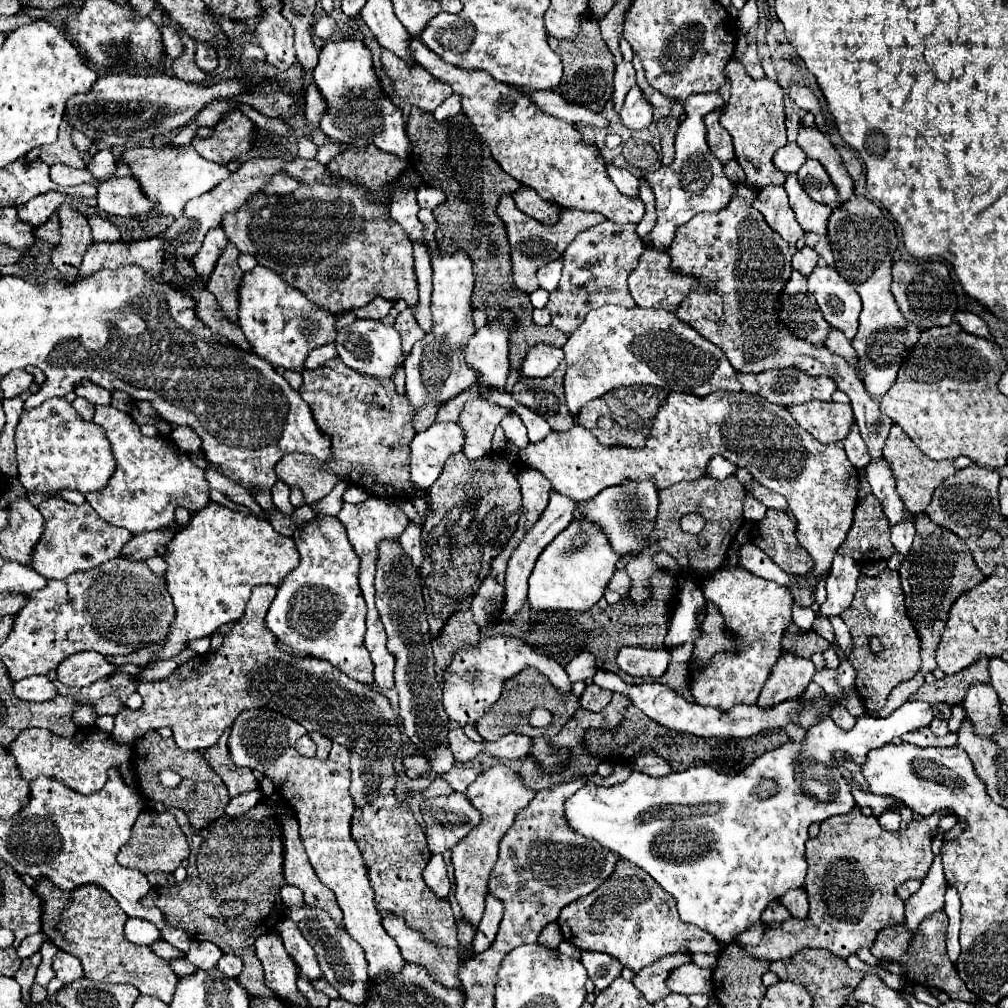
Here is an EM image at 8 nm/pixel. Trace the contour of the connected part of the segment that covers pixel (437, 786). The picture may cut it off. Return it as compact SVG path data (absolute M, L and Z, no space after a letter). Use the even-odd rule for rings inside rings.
M436 777L436 779L430 783L430 787L426 789L426 795L424 795L424 797L438 797L438 795L446 795L446 793L452 793L452 787L448 787L444 779Z

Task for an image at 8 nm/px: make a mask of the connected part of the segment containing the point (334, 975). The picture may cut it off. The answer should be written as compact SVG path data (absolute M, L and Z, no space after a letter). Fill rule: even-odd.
M312 905L288 907L288 917L298 925L304 937L308 937L312 949L316 949L316 959L320 961L324 979L340 993L340 997L362 1005L368 985L368 963L364 957L364 949L360 949L360 945L348 935L348 931L336 927L332 917L328 917L328 913L324 913L322 909L312 909Z

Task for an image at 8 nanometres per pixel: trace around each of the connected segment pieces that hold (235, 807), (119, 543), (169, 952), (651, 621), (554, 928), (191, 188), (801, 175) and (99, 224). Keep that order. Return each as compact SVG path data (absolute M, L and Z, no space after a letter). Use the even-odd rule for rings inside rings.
M256 789L256 791L250 791L250 793L242 793L234 799L230 799L230 803L226 805L226 815L228 817L238 817L238 815L244 815L246 811L250 811L256 803L260 803L262 799L262 793Z
M48 497L46 501L42 501L38 511L46 521L46 529L34 549L32 569L46 579L64 579L74 571L92 569L108 559L114 559L120 555L120 549L134 537L126 529L104 525L104 521L96 517L96 511L88 503L74 505L64 501L62 497Z
M156 941L156 943L152 945L152 951L154 951L154 953L158 953L158 957L162 957L162 959L166 959L166 961L176 959L176 957L180 957L180 955L182 955L182 951L180 951L180 949L176 949L174 945L170 945L168 941Z
M658 570L651 578L651 597L643 604L636 605L630 597L624 597L622 601L608 605L606 609L592 607L588 611L548 611L548 613L532 613L528 603L506 623L498 623L494 627L482 629L482 635L508 635L518 637L536 651L544 653L550 659L556 659L560 665L566 665L572 657L576 657L582 651L590 651L596 655L598 669L612 671L620 675L626 683L636 685L650 681L650 677L632 677L618 669L616 665L616 653L624 645L632 647L648 647L648 649L662 649L664 637L670 627L671 614L669 602L675 595L677 582L674 578Z
M550 923L538 937L538 943L544 947L550 947L550 949L556 949L560 945L560 941L562 941L562 933L556 923Z
M162 143L162 145L150 147L150 149L144 149L144 147L126 149L126 151L122 151L118 163L122 163L130 169L132 177L144 189L144 195L156 203L152 213L138 215L140 221L148 221L148 223L138 223L134 217L130 217L130 219L116 217L116 221L112 221L120 231L138 233L138 241L158 237L160 233L164 233L166 227L172 223L172 219L180 217L180 213L184 211L184 203L212 191L220 181L224 181L232 175L232 171L228 167L224 167L220 163L210 163L204 157L200 157L200 153L196 153L194 147L190 147L190 145L176 147L172 143ZM154 217L160 217L160 219L154 219ZM150 219L154 219L154 221L150 221Z
M806 159L806 163L796 173L798 181L802 183L804 191L818 203L832 205L838 201L836 187L832 185L832 179L828 177L826 169L816 159Z
M88 217L90 229L92 229L92 239L96 241L120 241L120 231L104 217Z

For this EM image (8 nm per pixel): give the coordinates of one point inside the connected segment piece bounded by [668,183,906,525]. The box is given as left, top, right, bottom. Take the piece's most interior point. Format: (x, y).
(744, 266)

